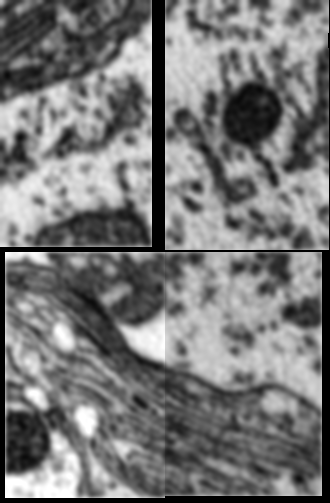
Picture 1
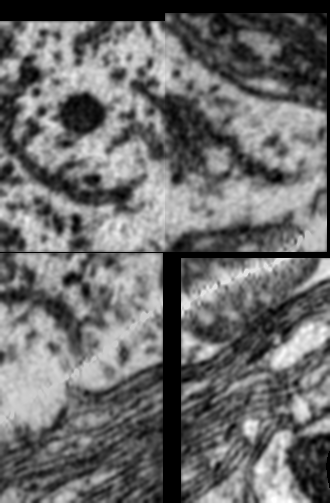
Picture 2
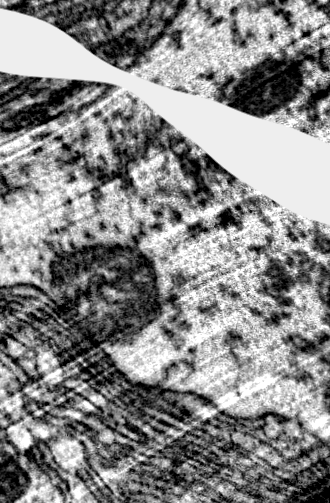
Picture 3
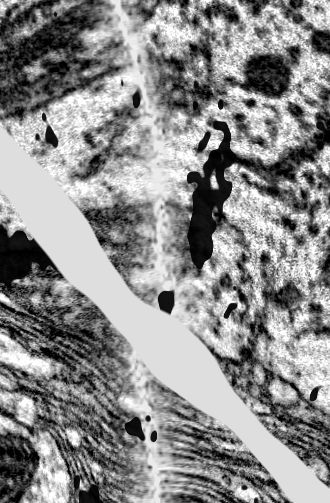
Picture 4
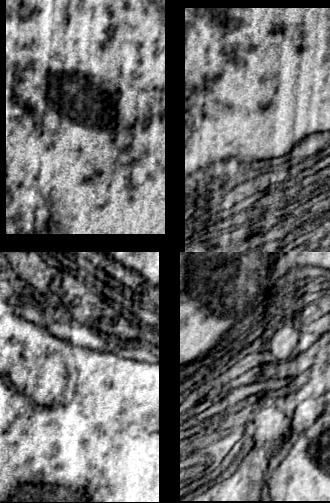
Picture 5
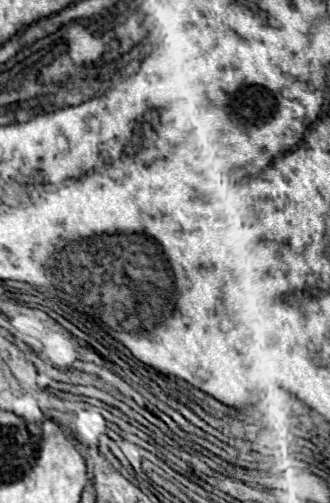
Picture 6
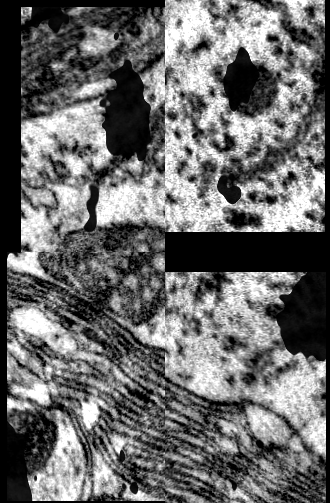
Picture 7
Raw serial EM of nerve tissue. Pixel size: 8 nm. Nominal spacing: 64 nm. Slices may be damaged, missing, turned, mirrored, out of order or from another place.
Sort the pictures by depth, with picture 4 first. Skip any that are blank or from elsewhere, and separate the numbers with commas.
4, 2, 7, 6, 1, 3, 5

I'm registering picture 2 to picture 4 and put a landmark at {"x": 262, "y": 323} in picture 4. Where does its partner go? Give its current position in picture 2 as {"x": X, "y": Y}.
{"x": 78, "y": 335}

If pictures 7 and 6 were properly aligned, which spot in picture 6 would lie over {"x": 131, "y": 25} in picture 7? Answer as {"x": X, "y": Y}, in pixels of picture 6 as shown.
{"x": 113, "y": 32}

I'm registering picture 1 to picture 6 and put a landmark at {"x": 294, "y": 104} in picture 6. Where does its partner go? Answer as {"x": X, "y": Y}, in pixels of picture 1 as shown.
{"x": 289, "y": 105}

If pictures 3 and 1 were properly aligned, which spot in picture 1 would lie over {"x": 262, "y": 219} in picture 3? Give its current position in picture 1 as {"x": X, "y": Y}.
{"x": 277, "y": 194}

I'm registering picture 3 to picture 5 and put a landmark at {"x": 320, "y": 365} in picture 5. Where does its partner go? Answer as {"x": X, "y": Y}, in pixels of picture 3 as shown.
{"x": 13, "y": 392}

